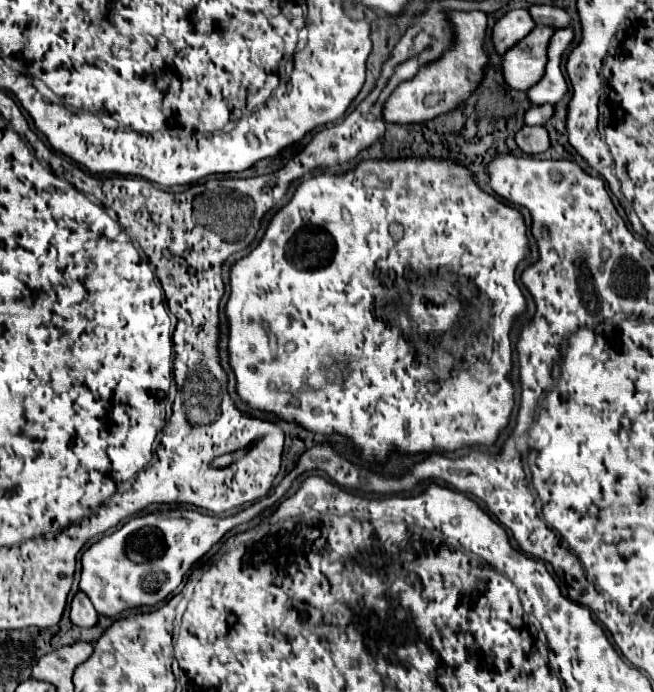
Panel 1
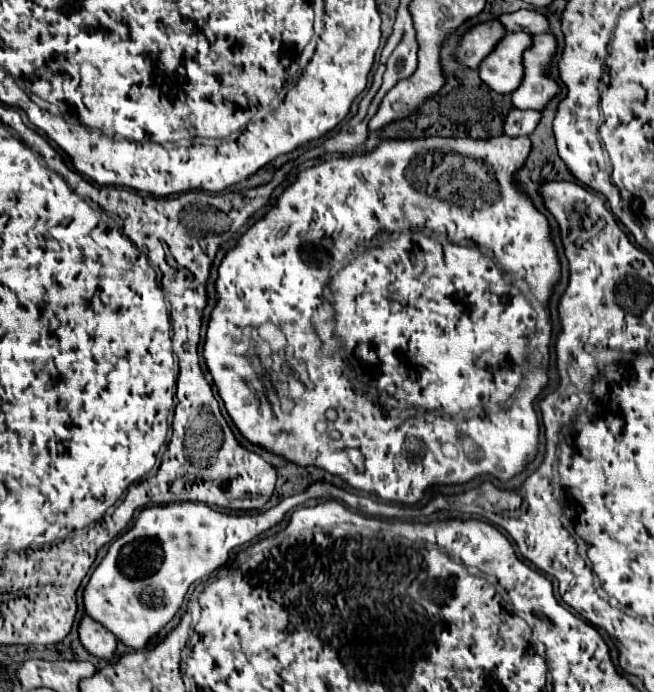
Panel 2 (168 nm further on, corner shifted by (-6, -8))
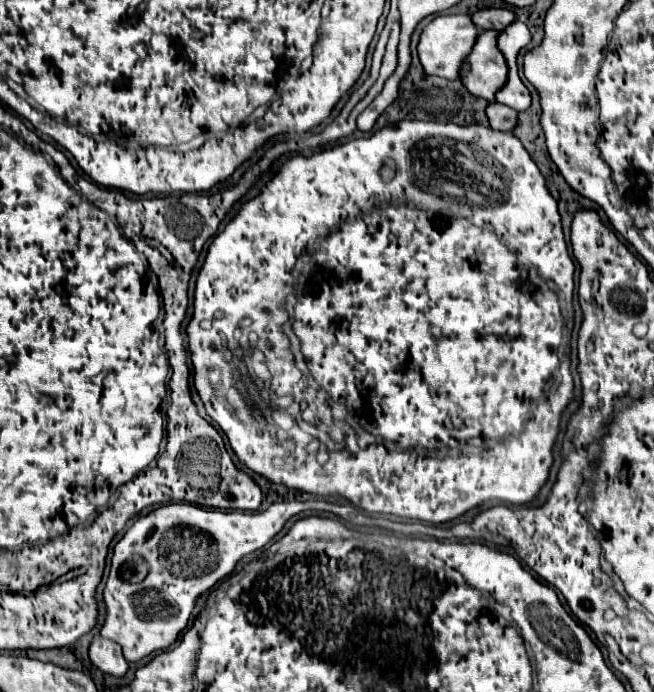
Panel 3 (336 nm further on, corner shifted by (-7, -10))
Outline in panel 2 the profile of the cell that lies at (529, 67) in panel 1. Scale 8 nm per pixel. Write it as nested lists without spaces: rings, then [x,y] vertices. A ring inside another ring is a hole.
[[[512,32],[480,64],[480,78],[498,94],[512,94],[524,80],[524,52],[532,46],[530,34]]]

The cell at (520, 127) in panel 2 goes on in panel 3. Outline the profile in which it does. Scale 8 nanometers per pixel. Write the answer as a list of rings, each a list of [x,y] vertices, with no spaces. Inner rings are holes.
[[[491,102],[487,106],[487,118],[489,118],[489,126],[493,130],[503,130],[503,132],[511,132],[517,124],[517,110],[505,106],[505,104],[499,104],[499,102]]]

